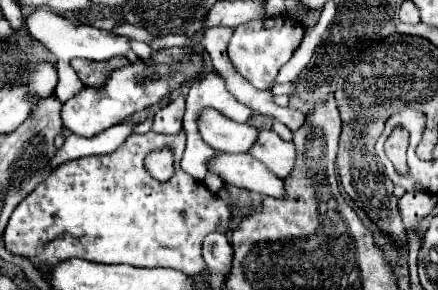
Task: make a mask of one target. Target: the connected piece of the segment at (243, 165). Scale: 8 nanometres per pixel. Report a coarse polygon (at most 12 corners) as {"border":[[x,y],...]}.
{"border":[[252,155],[208,161],[228,185],[284,199],[284,183]]}

